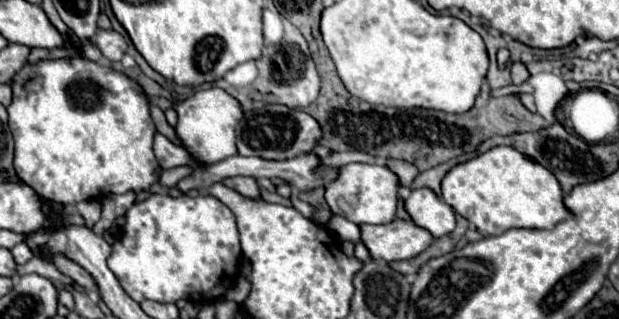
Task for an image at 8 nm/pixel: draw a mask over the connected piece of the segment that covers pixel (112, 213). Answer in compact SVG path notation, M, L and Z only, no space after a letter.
M127 191L127 193L121 193L121 195L107 195L101 203L101 219L95 223L93 231L97 235L103 235L105 231L111 229L111 225L115 223L117 217L125 215L125 211L133 205L137 193L135 191Z

